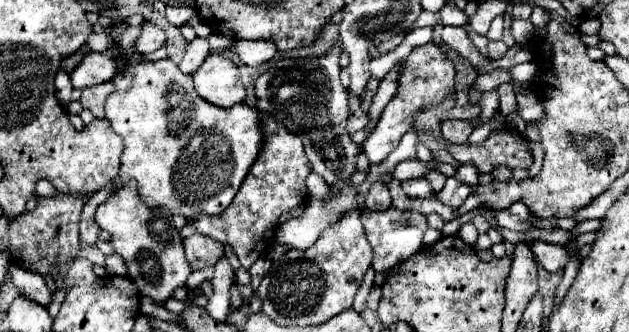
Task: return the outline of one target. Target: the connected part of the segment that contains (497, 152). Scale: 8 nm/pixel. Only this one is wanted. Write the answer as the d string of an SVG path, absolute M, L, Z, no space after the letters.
M512 130L492 132L488 136L488 142L476 148L470 144L448 144L448 152L462 164L476 164L478 172L492 172L498 164L504 164L508 168L530 168L532 164L532 152L526 140L522 140Z

